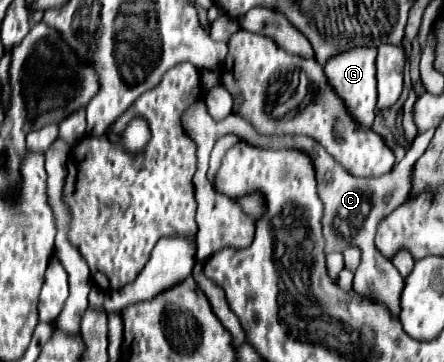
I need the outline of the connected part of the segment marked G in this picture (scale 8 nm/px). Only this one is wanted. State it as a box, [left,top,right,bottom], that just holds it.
[324,47,376,127]

